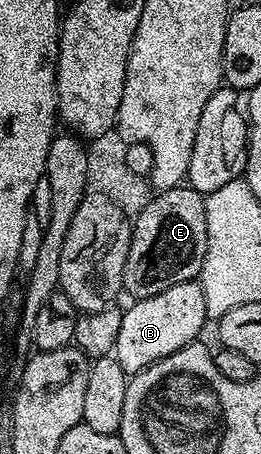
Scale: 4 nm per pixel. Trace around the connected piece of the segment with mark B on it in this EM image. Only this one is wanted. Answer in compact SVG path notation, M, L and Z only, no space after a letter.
M198 279L177 282L177 286L169 286L169 290L161 290L161 294L153 294L144 300L135 300L132 305L131 309L128 307L126 311L124 311L123 317L121 318L121 330L117 333L117 346L115 347L115 351L113 353L116 362L121 366L121 370L125 370L129 374L145 370L149 366L153 366L153 362L161 362L161 358L169 358L169 354L177 354L177 350L181 350L185 346L196 343L196 341L202 337L199 335L202 334L203 327L209 323L209 317L207 315L207 311L205 310L205 294L201 290Z

